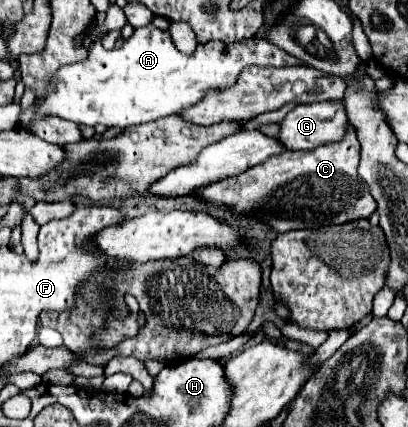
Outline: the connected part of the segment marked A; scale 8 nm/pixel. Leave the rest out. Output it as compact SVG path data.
M154 25L136 29L120 49L112 51L102 47L105 34L99 36L84 61L58 69L48 87L48 95L38 97L36 103L24 115L20 115L18 123L22 123L22 127L28 127L30 119L38 111L38 115L58 115L90 127L102 123L104 127L126 129L156 121L156 117L162 119L182 113L186 107L204 99L210 91L224 91L226 87L232 87L234 79L238 79L238 73L242 73L246 67L286 67L302 63L284 49L256 37L236 43L198 43L196 51L186 55L174 47L168 31L162 31Z

